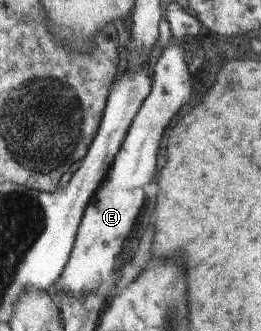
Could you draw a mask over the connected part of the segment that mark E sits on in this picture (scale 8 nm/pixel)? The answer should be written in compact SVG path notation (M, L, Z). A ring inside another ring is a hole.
M171 28L178 43L168 46L162 51L160 58L153 68L153 85L144 99L140 110L131 122L131 128L123 139L122 148L111 162L109 170L100 183L99 190L92 196L92 200L83 214L75 238L67 266L64 267L60 280L56 282L59 296L64 293L71 295L85 295L104 286L110 278L116 254L120 254L126 236L130 236L136 216L144 204L144 184L152 182L156 174L156 154L162 140L162 134L170 120L192 102L192 88L190 88L190 74L184 62L184 43L178 34L182 28Z

